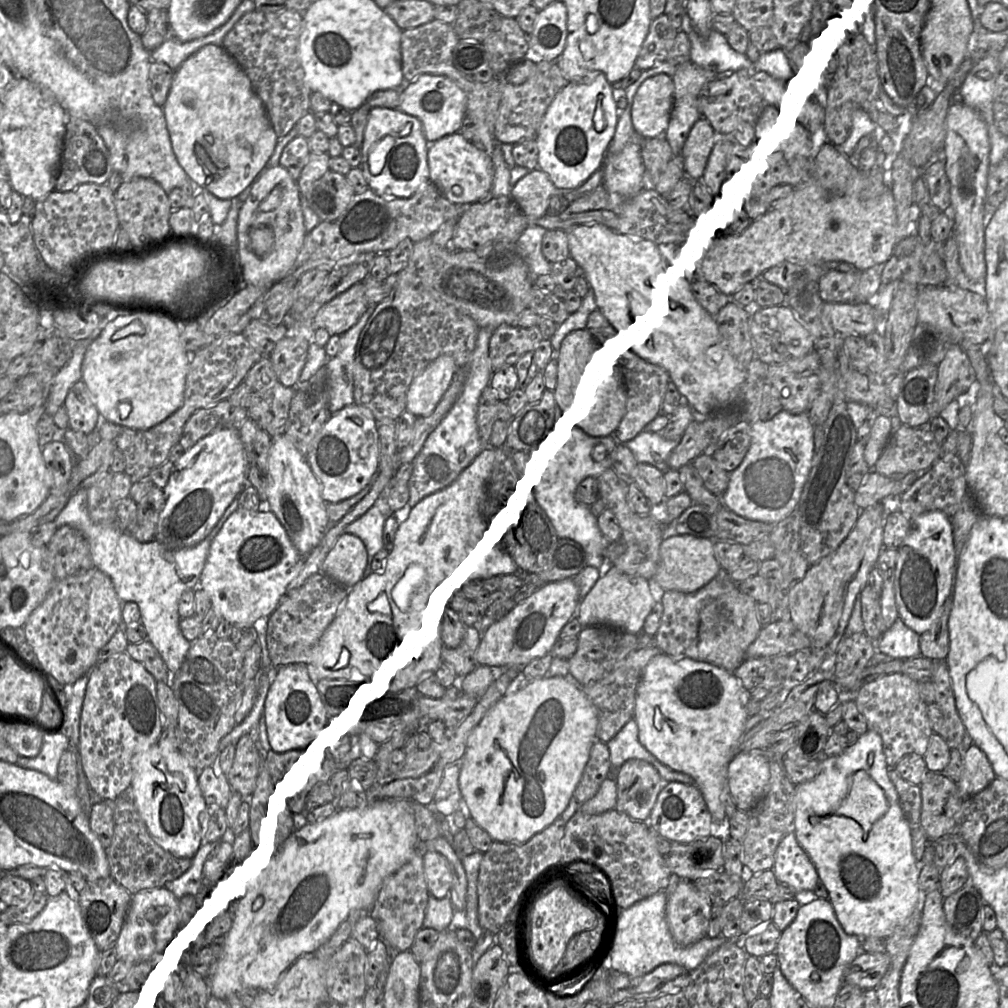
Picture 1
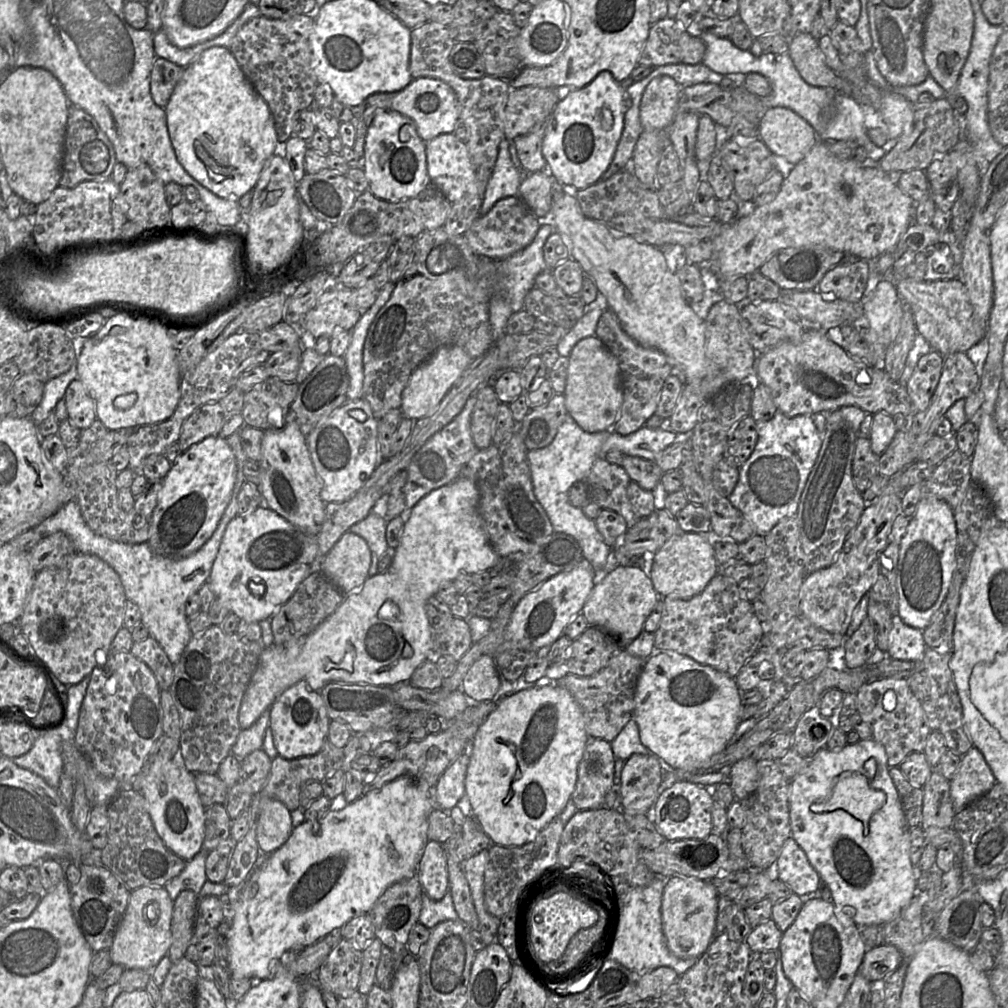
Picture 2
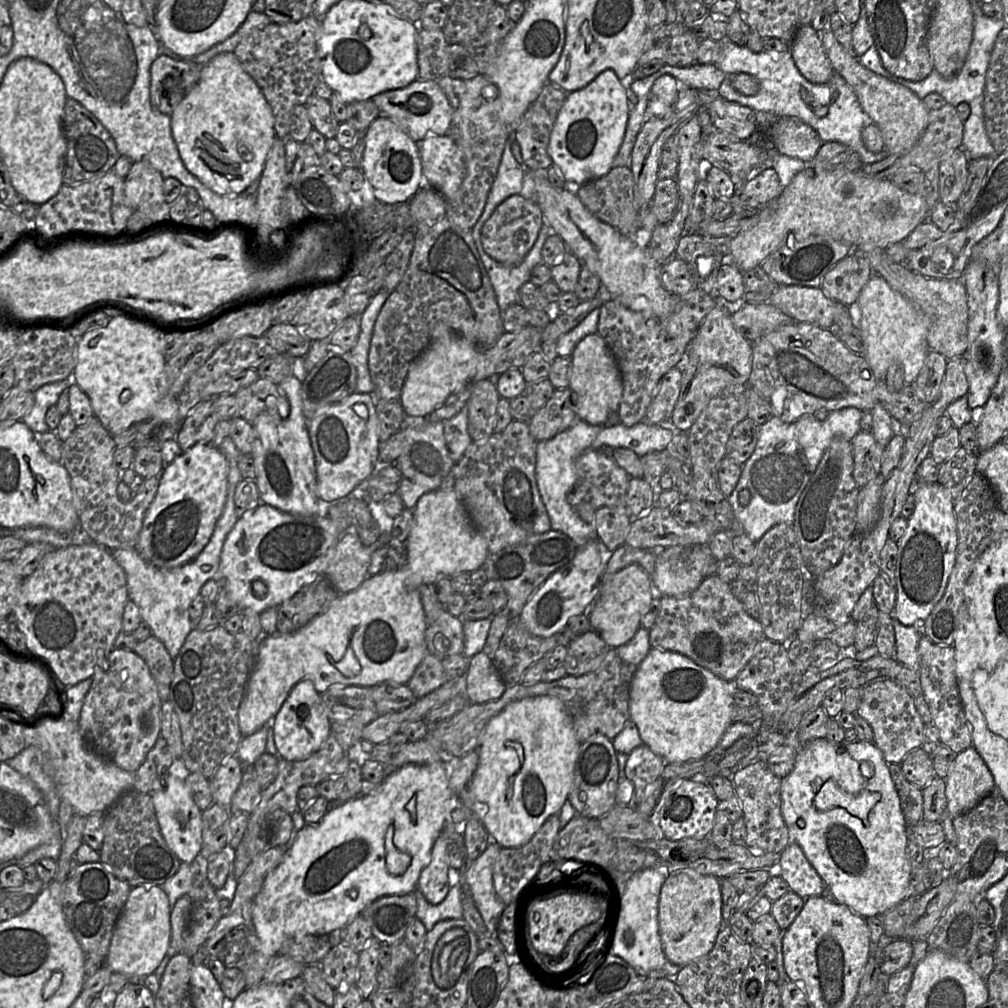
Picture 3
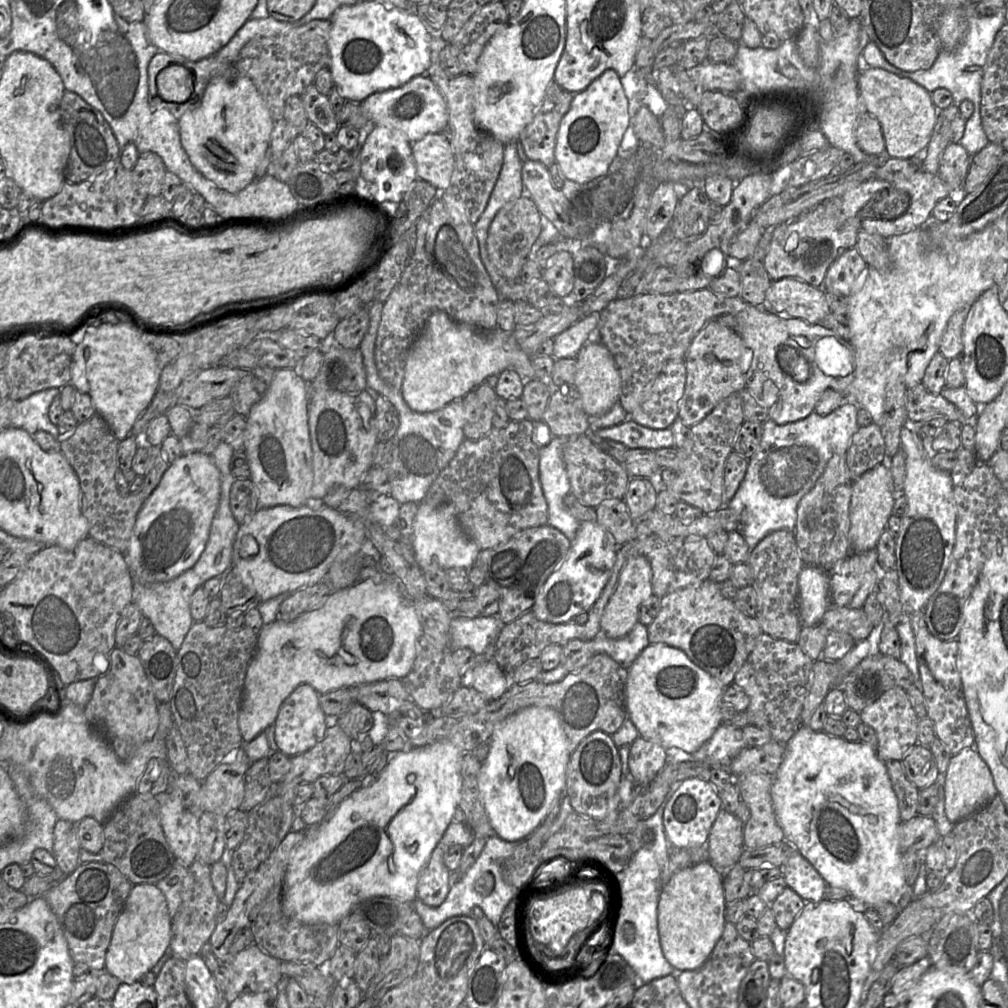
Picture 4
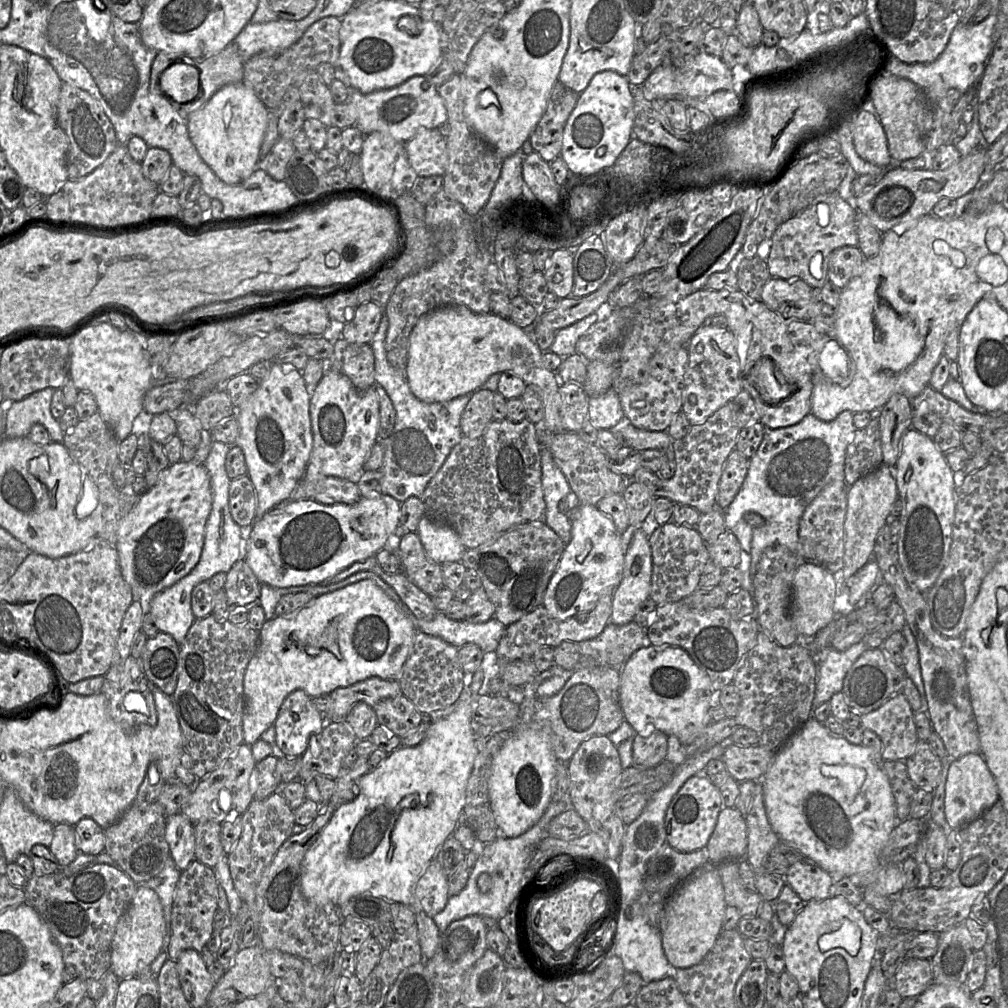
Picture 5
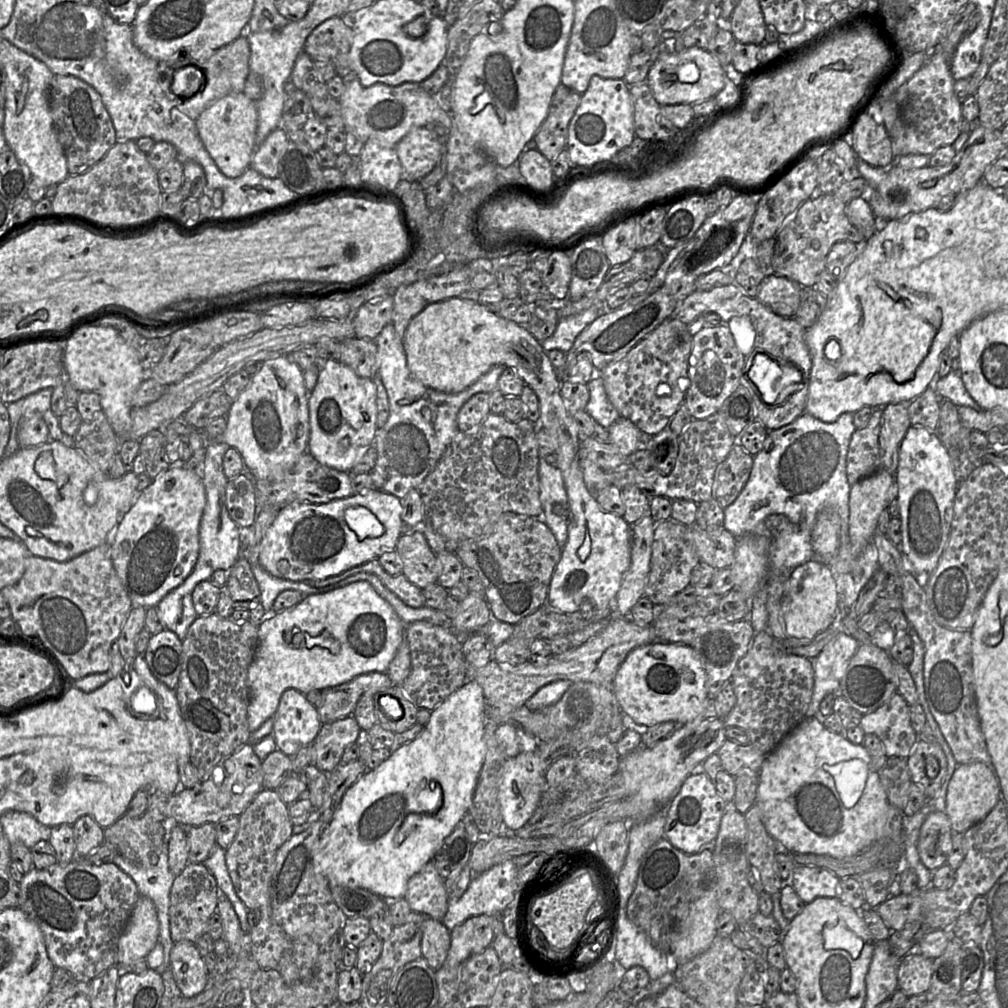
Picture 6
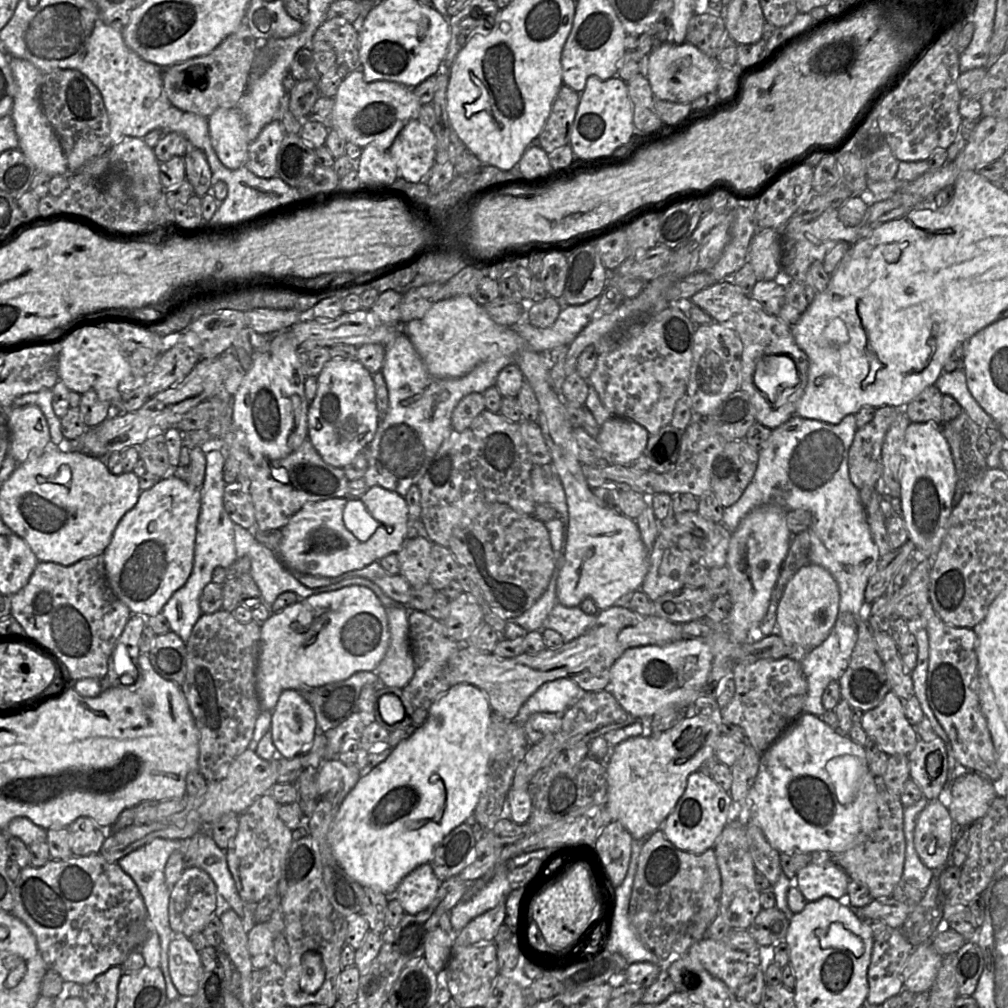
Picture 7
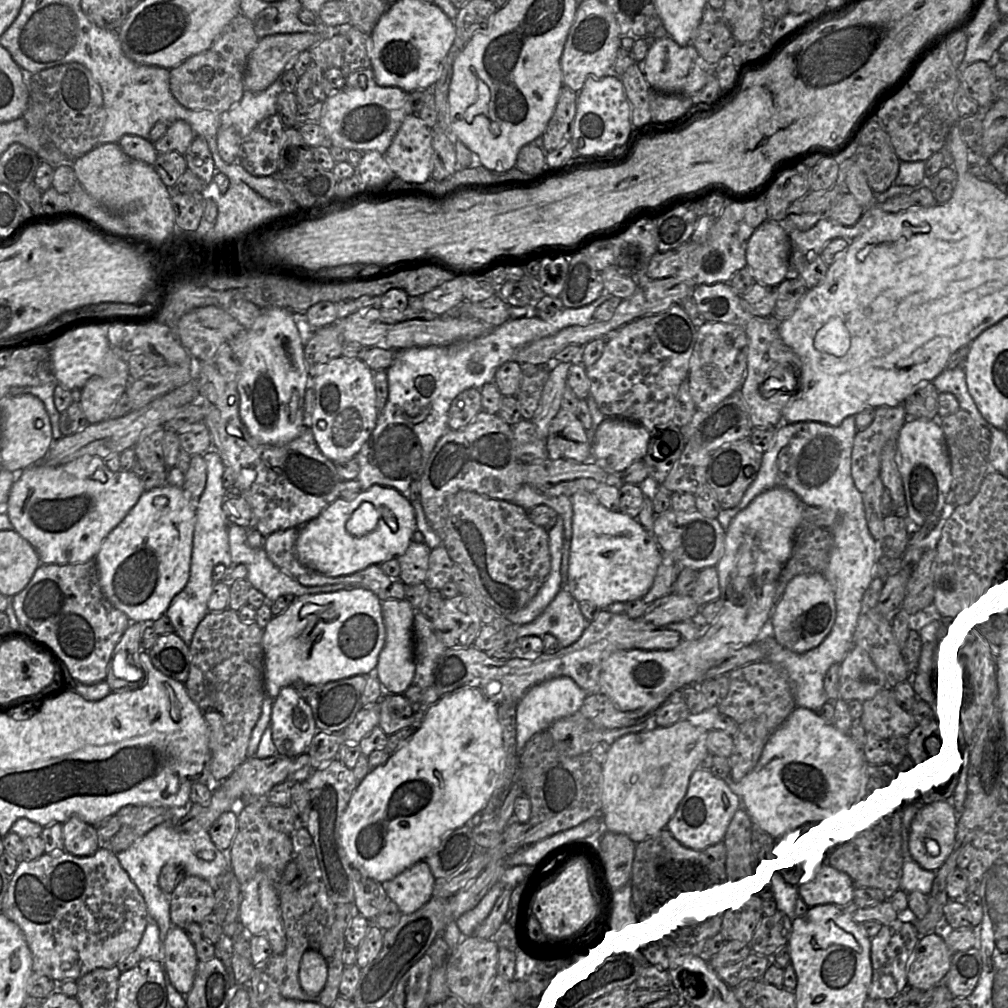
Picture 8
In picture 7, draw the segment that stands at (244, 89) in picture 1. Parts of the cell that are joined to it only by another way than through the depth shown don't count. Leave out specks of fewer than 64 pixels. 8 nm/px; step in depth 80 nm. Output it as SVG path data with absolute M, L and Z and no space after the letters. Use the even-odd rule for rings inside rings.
M218 108L208 117L211 144L230 170L244 165L250 144L245 119L238 108Z

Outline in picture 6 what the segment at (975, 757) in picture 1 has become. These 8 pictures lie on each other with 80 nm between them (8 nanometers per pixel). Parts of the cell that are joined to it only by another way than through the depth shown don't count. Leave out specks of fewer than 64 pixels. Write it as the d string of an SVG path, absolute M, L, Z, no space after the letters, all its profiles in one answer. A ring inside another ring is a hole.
M981 762L958 764L949 782L946 795L946 814L953 832L964 833L983 820L1001 799L998 778L991 766Z

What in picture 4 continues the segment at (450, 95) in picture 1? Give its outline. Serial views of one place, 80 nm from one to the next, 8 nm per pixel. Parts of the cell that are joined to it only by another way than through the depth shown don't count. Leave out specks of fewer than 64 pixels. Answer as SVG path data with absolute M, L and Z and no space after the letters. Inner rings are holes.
M426 74L412 78L401 87L373 93L361 106L371 123L401 131L410 143L428 133L443 132L449 123L446 101Z

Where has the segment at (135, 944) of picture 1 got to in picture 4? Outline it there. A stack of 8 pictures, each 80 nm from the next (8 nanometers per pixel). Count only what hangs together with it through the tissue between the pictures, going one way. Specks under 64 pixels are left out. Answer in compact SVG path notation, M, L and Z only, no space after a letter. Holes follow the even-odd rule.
M155 884L133 885L113 928L105 971L121 983L135 983L168 951L170 940L171 918L164 894Z

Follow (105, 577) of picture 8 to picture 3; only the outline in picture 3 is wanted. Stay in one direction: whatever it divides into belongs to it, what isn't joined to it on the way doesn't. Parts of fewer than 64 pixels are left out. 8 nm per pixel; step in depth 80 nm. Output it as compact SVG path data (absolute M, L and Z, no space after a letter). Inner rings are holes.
M198 442L170 464L164 465L156 496L149 506L135 550L148 564L157 568L175 568L193 560L204 549L220 518L228 494L229 465L219 448Z

